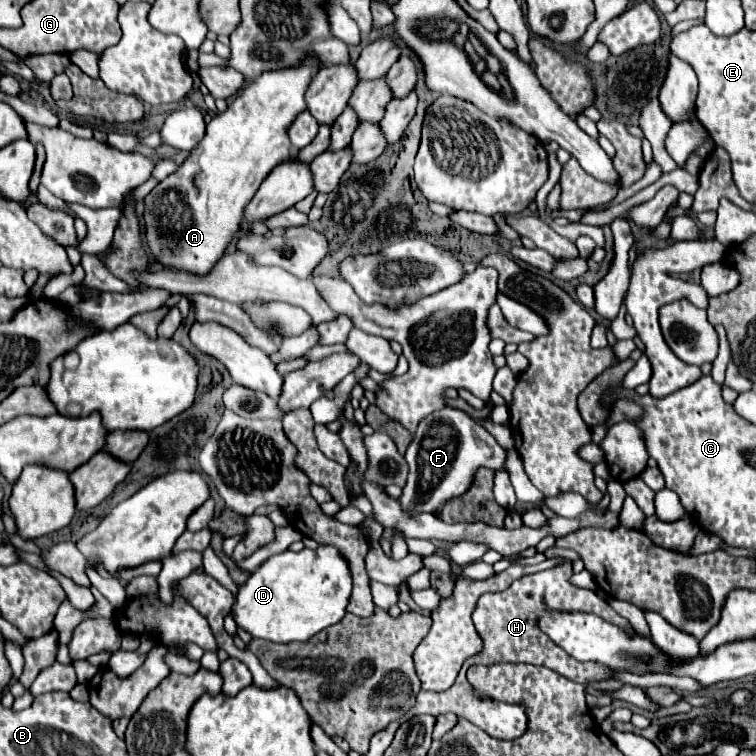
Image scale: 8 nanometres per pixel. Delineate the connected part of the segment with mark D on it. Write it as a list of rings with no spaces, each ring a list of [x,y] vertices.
[[[318,547],[316,551],[302,549],[300,553],[284,551],[268,557],[248,581],[238,587],[232,617],[236,625],[254,639],[272,643],[308,641],[344,617],[350,589],[352,579],[348,565],[334,547]]]

